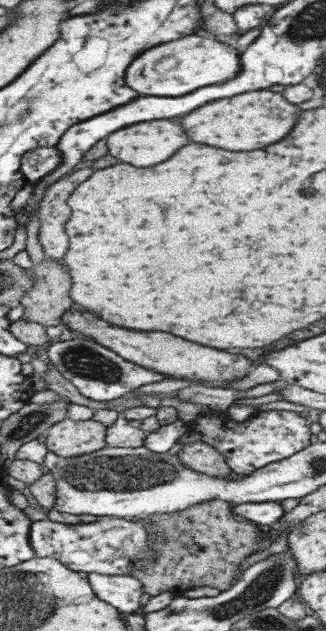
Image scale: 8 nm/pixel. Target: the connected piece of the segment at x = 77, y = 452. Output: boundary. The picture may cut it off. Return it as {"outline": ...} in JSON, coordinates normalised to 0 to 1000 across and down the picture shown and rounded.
{"outline":[[[199,662],[144,686],[138,704],[181,726],[230,726],[328,710],[328,685],[331,678],[304,667]]]}

